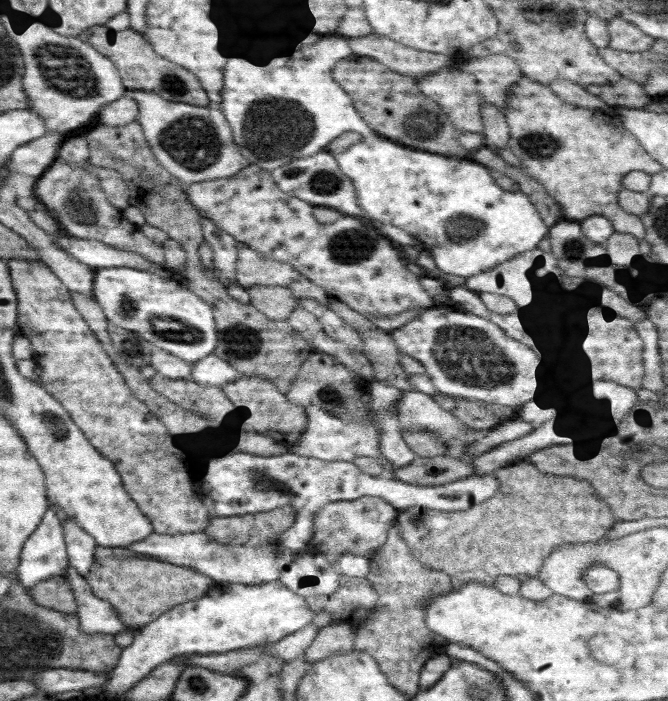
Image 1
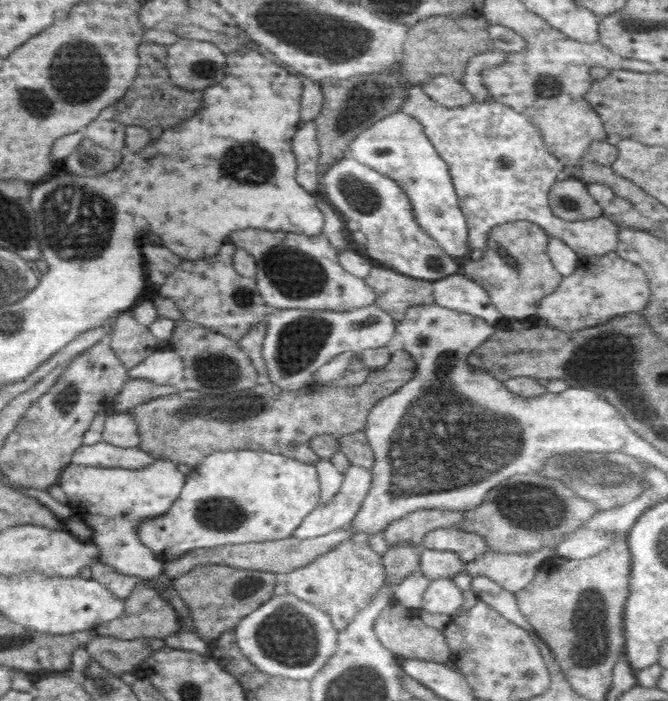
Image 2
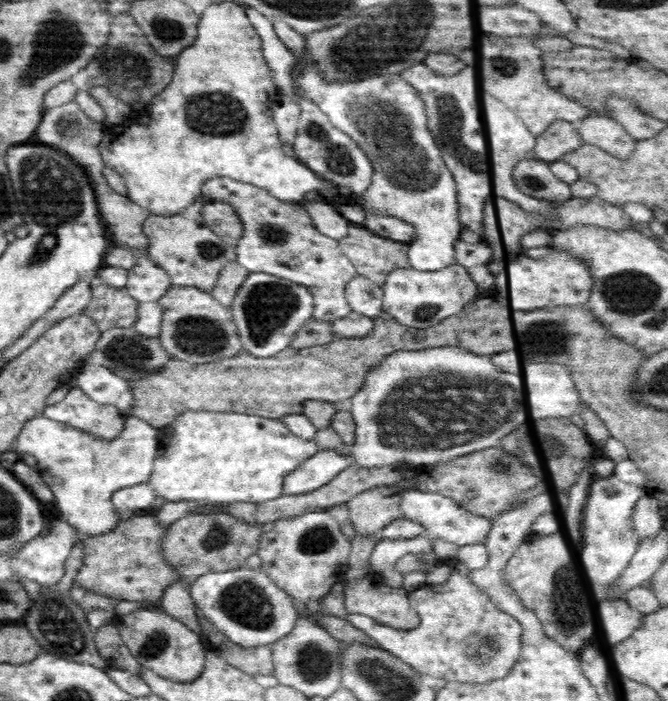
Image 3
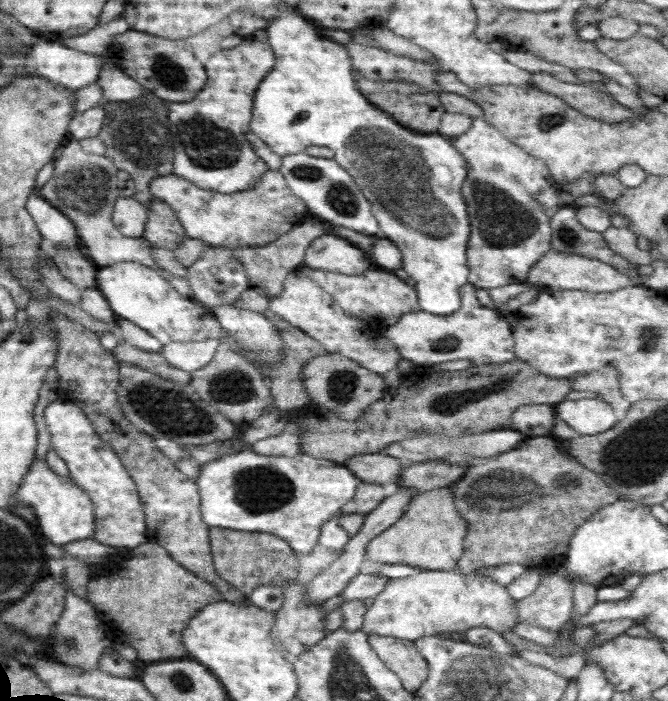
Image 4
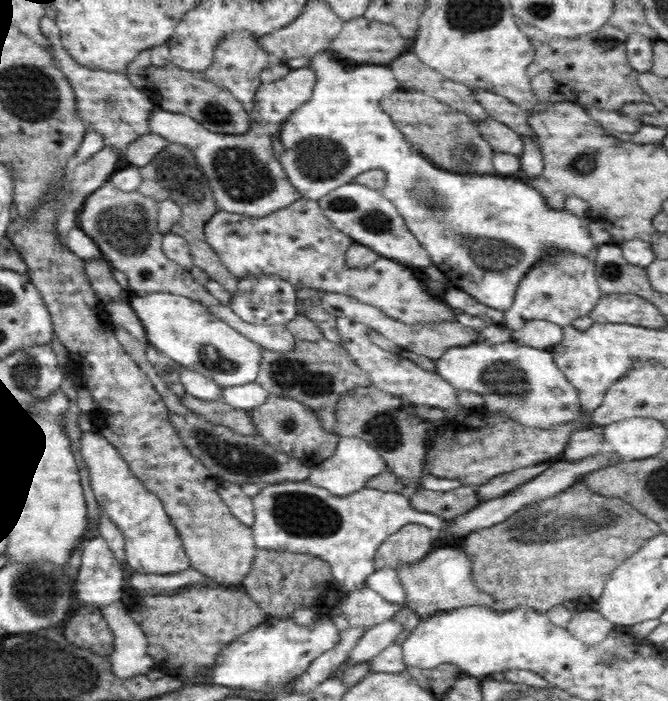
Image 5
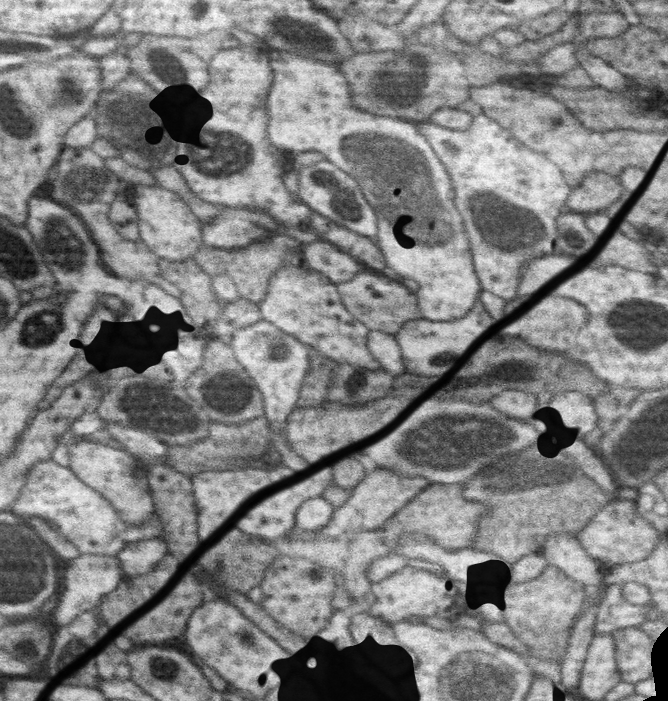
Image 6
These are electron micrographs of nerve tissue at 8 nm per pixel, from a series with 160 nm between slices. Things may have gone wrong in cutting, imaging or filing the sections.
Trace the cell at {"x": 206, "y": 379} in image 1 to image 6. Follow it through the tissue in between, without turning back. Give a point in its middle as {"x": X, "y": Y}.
{"x": 184, "y": 357}

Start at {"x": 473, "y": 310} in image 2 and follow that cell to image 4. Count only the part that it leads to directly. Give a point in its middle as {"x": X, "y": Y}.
{"x": 413, "y": 179}

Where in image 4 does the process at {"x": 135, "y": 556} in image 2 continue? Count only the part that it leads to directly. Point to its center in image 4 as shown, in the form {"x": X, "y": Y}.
{"x": 65, "y": 514}

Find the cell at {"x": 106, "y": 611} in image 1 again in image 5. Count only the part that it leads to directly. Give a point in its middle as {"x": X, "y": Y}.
{"x": 130, "y": 658}

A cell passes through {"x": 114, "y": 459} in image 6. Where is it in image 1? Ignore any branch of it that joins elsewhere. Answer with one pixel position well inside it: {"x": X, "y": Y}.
{"x": 81, "y": 480}

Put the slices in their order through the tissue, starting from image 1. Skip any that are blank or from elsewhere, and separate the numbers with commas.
1, 5, 4, 6, 3, 2

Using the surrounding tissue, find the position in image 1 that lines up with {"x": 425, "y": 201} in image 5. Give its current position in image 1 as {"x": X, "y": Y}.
{"x": 383, "y": 170}

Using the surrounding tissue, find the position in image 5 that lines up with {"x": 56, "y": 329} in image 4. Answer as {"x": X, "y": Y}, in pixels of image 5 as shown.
{"x": 99, "y": 362}

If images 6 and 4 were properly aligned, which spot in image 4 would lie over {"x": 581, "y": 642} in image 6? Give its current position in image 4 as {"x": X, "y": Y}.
{"x": 586, "y": 648}

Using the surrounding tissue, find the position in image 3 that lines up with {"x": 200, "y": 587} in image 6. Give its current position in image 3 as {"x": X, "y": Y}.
{"x": 201, "y": 556}

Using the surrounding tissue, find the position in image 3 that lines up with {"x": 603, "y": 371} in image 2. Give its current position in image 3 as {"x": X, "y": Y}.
{"x": 561, "y": 344}

